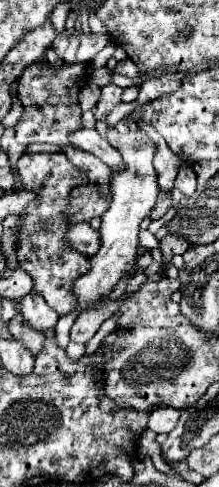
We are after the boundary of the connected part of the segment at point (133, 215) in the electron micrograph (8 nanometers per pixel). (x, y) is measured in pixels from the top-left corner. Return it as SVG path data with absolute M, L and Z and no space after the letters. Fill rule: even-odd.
M117 130L107 132L109 144L121 154L123 158L123 170L113 172L111 176L111 190L113 190L113 202L109 210L101 216L101 248L97 254L91 256L91 268L79 276L71 290L77 296L75 310L87 308L95 302L101 302L105 294L109 294L121 278L125 278L131 272L139 272L139 224L141 220L151 212L151 208L157 202L159 196L159 184L157 174L153 168L153 156L155 156L155 144L143 134L143 132L129 132L119 134Z

